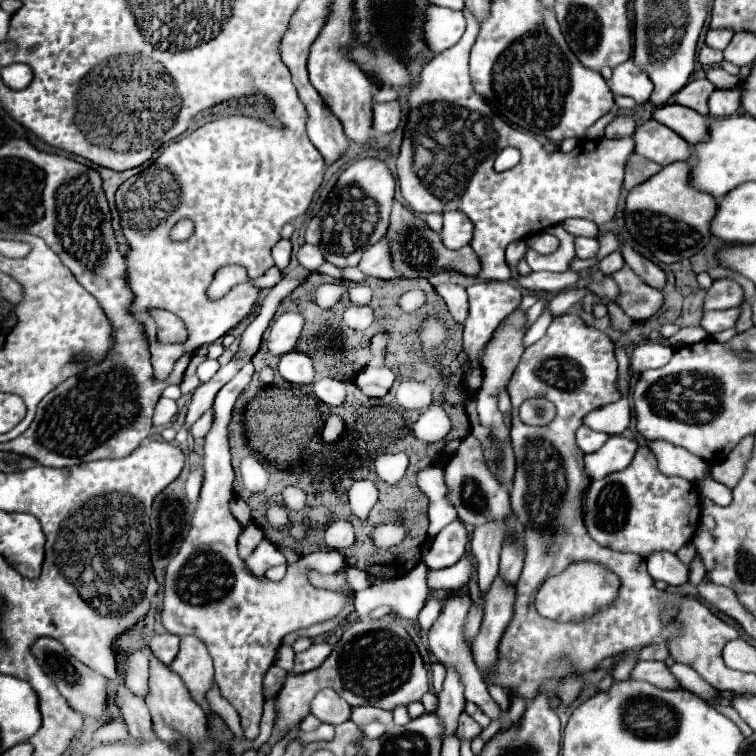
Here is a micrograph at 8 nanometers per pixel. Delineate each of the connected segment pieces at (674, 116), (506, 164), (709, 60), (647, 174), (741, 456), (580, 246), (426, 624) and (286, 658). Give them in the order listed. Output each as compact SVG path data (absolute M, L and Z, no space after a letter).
M672 103L672 105L662 105L658 109L654 109L652 119L656 119L658 123L670 127L672 131L676 131L682 139L686 139L690 145L702 141L708 133L708 121L704 115Z
M508 147L508 149L504 149L504 151L496 157L494 169L496 169L496 171L508 171L508 169L512 169L518 161L520 161L520 151L518 151L516 147Z
M704 45L704 47L700 49L698 59L700 59L700 63L702 63L704 67L708 67L708 65L718 65L718 63L724 59L724 53L718 51L718 49L712 49L712 47L708 47L708 45Z
M632 153L628 157L628 163L626 163L626 177L624 177L624 189L630 191L632 187L644 183L646 179L650 179L652 175L656 175L660 171L660 165L638 155L638 153Z
M746 435L722 463L716 463L712 467L712 479L724 483L726 487L734 487L742 477L744 461L748 461L752 453L752 443L754 443L754 435Z
M576 237L576 257L580 259L594 259L598 255L600 243L590 237Z
M428 599L426 601L426 605L424 605L424 609L420 611L420 615L418 615L418 623L420 623L420 627L424 629L424 631L428 631L430 627L432 627L432 623L440 617L440 603L438 601L434 601L434 599Z
M282 645L278 655L276 655L276 665L290 671L292 669L292 661L294 661L294 651L290 645Z

